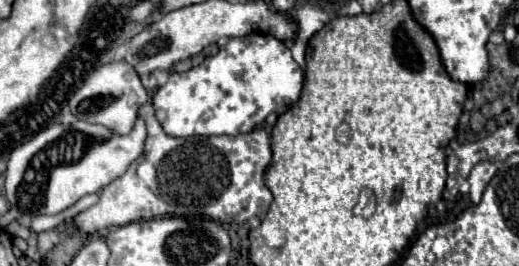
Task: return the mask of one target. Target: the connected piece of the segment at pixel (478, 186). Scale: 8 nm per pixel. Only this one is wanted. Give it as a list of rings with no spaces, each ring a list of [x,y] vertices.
[[[481,161],[481,163],[477,163],[477,165],[473,167],[473,171],[471,171],[469,179],[467,179],[469,185],[471,185],[469,195],[471,195],[471,201],[473,201],[473,203],[479,203],[479,201],[481,201],[481,195],[483,195],[487,183],[491,181],[491,177],[493,177],[495,173],[497,173],[497,165],[491,163],[491,161]]]

